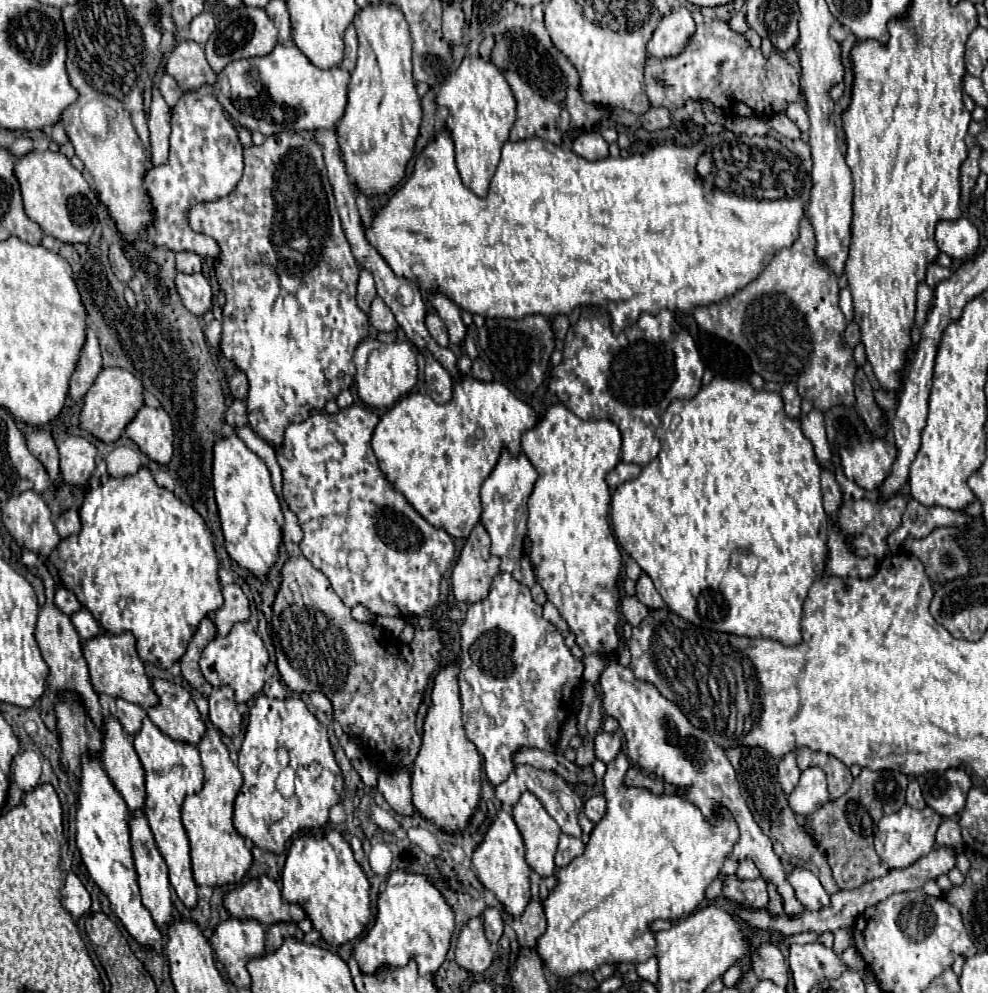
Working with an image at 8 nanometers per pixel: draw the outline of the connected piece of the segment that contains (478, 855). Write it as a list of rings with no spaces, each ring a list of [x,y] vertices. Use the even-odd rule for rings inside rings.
[[[499,810],[495,820],[489,824],[489,828],[485,830],[481,842],[473,852],[473,866],[475,866],[477,878],[483,882],[485,888],[489,888],[497,896],[497,900],[505,906],[505,910],[511,916],[521,916],[525,906],[531,902],[531,892],[529,892],[531,868],[525,862],[523,838],[509,812]]]

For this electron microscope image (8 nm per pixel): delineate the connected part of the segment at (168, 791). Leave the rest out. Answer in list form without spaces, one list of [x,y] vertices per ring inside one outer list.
[[[149,718],[143,720],[141,732],[135,736],[135,752],[145,770],[145,806],[143,812],[153,830],[155,842],[169,866],[169,882],[177,890],[179,900],[193,908],[197,904],[197,884],[191,872],[189,858],[189,838],[181,824],[181,806],[187,794],[201,792],[203,788],[203,768],[199,760],[199,750],[191,744],[177,742],[163,734]]]

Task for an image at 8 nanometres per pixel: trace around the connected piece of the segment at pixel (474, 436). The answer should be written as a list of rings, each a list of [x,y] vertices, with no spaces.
[[[463,376],[453,384],[453,398],[447,404],[437,404],[427,394],[407,394],[391,410],[387,410],[373,432],[373,452],[385,478],[399,490],[407,502],[433,526],[445,528],[453,538],[467,538],[481,518],[479,490],[483,480],[495,468],[501,450],[509,448],[515,456],[521,452],[521,434],[537,424],[535,412],[529,404],[519,400],[501,382],[481,382]]]

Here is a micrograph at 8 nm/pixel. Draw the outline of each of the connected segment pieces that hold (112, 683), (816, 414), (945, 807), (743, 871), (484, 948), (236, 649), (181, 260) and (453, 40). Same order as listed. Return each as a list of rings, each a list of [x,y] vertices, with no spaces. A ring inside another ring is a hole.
[[[131,632],[125,634],[103,634],[89,640],[83,646],[83,656],[89,666],[91,684],[99,694],[107,694],[113,698],[125,698],[127,702],[139,704],[143,708],[153,708],[159,704],[159,696],[151,688],[151,678],[145,674],[145,666],[137,654],[135,638]]]
[[[811,410],[807,416],[801,418],[801,428],[803,428],[803,434],[813,442],[815,454],[817,454],[821,466],[827,466],[829,470],[833,470],[831,450],[829,450],[829,442],[827,442],[827,434],[825,434],[823,414],[819,410]]]
[[[949,768],[943,772],[925,772],[917,776],[925,802],[929,808],[945,818],[959,814],[971,784],[971,776],[963,768]]]
[[[745,858],[745,860],[741,860],[739,862],[739,870],[737,870],[737,876],[741,876],[741,878],[759,878],[761,876],[761,872],[757,870],[757,866],[755,866],[755,862],[753,860],[749,860],[749,858]]]
[[[481,918],[469,920],[469,924],[465,924],[465,928],[461,930],[455,948],[455,958],[461,968],[473,974],[481,974],[491,966],[495,952],[489,940],[485,938]]]
[[[235,624],[229,636],[217,636],[213,638],[199,660],[201,672],[207,678],[211,686],[229,686],[235,692],[235,702],[249,702],[255,694],[261,692],[265,686],[265,668],[269,664],[269,654],[263,644],[263,640],[257,636],[257,632],[247,624]]]
[[[177,252],[175,254],[175,262],[177,262],[177,270],[181,272],[201,272],[201,258],[195,252]]]
[[[447,6],[443,10],[443,36],[449,42],[449,46],[455,46],[463,36],[465,16],[459,6]]]

